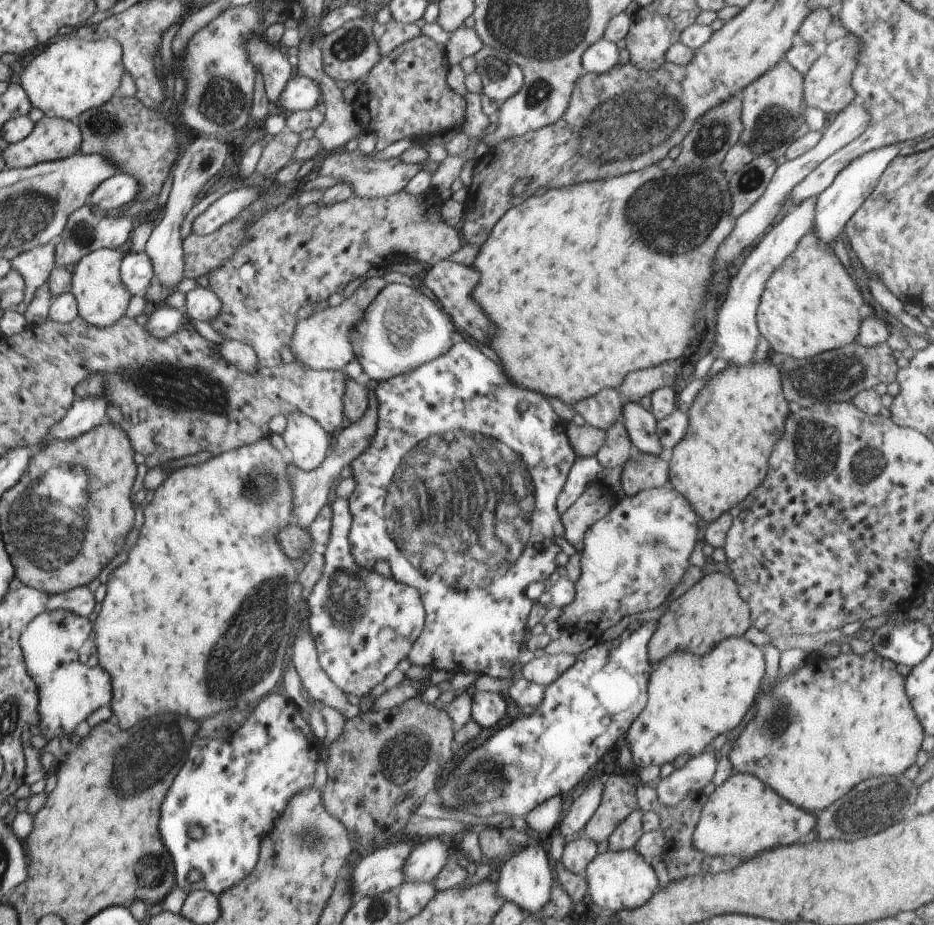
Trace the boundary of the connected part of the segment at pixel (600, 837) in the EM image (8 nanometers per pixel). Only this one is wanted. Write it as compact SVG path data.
M622 772L608 773L600 806L581 834L596 844L602 843L637 809L636 790L629 776Z

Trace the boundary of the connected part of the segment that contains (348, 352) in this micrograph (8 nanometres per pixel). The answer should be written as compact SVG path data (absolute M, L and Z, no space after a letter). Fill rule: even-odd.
M388 272L378 278L367 279L338 306L325 306L322 309L319 307L306 320L297 320L296 331L294 331L290 345L296 360L302 366L312 368L312 370L344 370L346 365L354 359L352 344L350 344L350 330L364 318L364 312L372 305L377 294L392 283L410 287L414 285L410 276Z

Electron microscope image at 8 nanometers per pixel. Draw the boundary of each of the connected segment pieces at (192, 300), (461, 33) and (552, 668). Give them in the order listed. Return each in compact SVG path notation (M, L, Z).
M198 285L185 296L184 310L195 321L211 323L220 316L222 304L209 287Z
M460 26L456 32L449 34L448 43L444 47L444 52L449 65L458 64L468 56L477 54L483 46L482 40L477 32L468 26Z
M574 654L544 655L540 658L528 655L524 659L524 668L522 668L523 678L545 688L552 684L562 672L570 668L575 661Z

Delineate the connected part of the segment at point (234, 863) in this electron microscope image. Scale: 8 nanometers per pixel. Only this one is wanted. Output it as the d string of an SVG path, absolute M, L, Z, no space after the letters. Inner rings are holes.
M275 692L264 697L244 725L229 740L223 738L199 738L194 736L194 744L186 756L182 770L166 794L162 804L162 820L158 824L160 836L175 866L175 887L187 895L194 890L208 890L219 896L234 888L252 872L260 852L262 838L272 830L276 818L287 809L292 796L312 787L320 759L323 743L314 736L308 722L301 716L302 711L290 699ZM192 825L203 829L203 837L195 840L189 837ZM198 870L202 878L198 882L188 882L188 874Z

